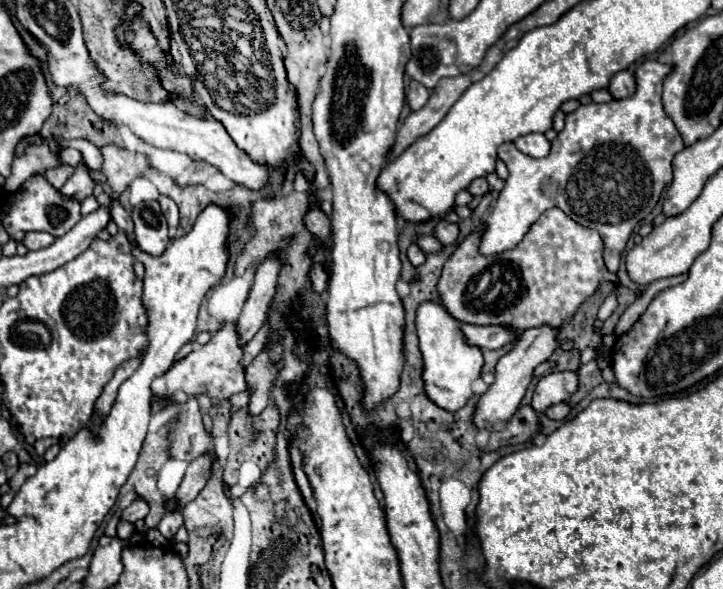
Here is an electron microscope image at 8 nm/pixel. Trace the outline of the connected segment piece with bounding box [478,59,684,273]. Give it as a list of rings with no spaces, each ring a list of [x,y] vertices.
[[[656,59],[644,61],[644,63],[634,71],[634,77],[636,77],[636,85],[638,85],[638,87],[636,87],[636,91],[634,91],[632,97],[628,97],[628,99],[614,99],[614,101],[610,101],[610,103],[588,103],[588,105],[580,105],[576,111],[568,113],[568,115],[566,115],[566,121],[564,121],[564,129],[562,129],[562,131],[558,133],[558,137],[552,141],[552,151],[550,151],[550,155],[544,157],[544,159],[528,157],[528,155],[520,153],[520,151],[514,147],[514,143],[504,143],[504,145],[498,149],[498,157],[506,163],[510,175],[508,175],[508,179],[504,181],[504,189],[500,191],[494,207],[490,207],[488,217],[484,219],[484,233],[482,233],[480,247],[478,247],[480,253],[482,253],[482,255],[492,255],[492,253],[502,253],[502,251],[506,251],[506,249],[516,247],[516,245],[522,241],[522,237],[526,235],[526,231],[530,229],[530,225],[532,225],[546,209],[558,207],[558,209],[562,209],[570,219],[574,219],[576,223],[580,223],[580,225],[584,225],[584,227],[590,227],[590,229],[596,229],[596,231],[600,233],[600,237],[604,239],[604,247],[606,247],[606,249],[604,249],[606,267],[608,271],[616,273],[619,269],[620,255],[622,255],[622,251],[624,251],[624,247],[626,247],[626,241],[628,241],[632,229],[634,229],[640,221],[644,221],[644,219],[652,213],[652,209],[656,207],[656,203],[658,203],[664,187],[670,185],[670,181],[672,181],[672,159],[674,159],[676,153],[680,153],[680,151],[684,149],[684,143],[682,143],[682,137],[680,137],[678,129],[674,127],[672,119],[666,115],[666,111],[664,111],[664,107],[662,107],[662,81],[664,81],[664,77],[670,75],[670,73],[672,73],[672,65],[660,63],[660,61],[656,61]]]

